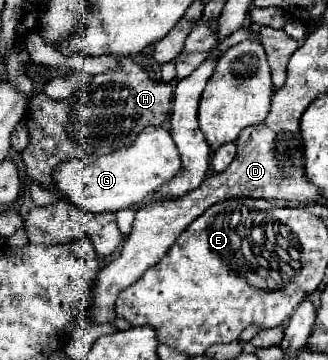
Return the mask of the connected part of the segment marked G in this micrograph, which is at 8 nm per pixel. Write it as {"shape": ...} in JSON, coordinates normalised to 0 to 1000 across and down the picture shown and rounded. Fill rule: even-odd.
{"shape":[[[445,353],[396,408],[372,408],[311,436],[213,442],[165,469],[159,497],[189,547],[238,581],[262,592],[354,592],[445,547],[463,547],[494,508],[512,508],[549,475],[549,464],[549,431],[518,364],[506,353]]]}

